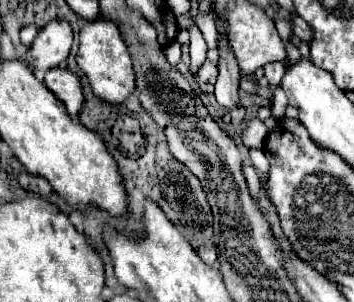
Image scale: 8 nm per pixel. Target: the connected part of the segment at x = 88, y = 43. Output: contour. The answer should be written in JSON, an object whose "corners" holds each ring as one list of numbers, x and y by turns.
{"corners":[[98,16,96,22,82,22,80,28,80,48,78,48,78,66,82,72,88,76,90,86,96,96,110,104,120,104,134,92,134,68,132,68,132,58,128,54,128,48,122,40,120,30,112,20,104,20]]}

